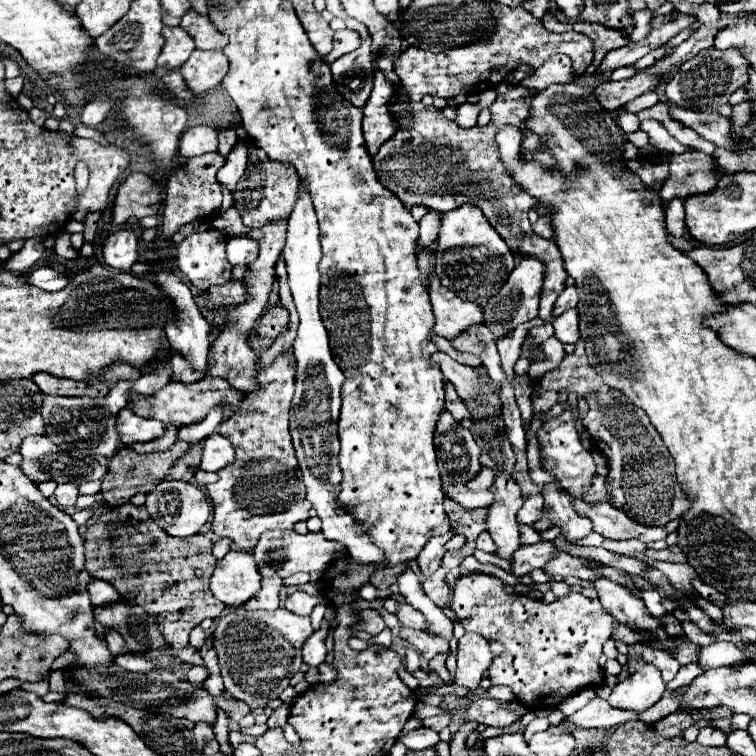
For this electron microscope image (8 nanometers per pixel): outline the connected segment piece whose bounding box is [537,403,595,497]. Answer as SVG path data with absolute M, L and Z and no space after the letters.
M565 403L565 411L563 415L549 419L539 431L537 431L537 439L541 445L541 455L543 455L543 467L547 471L555 469L555 477L559 479L561 487L571 493L573 497L579 495L583 497L589 489L591 489L591 481L595 477L595 461L591 457L591 453L581 445L579 435L575 431L575 421L571 417L569 405Z

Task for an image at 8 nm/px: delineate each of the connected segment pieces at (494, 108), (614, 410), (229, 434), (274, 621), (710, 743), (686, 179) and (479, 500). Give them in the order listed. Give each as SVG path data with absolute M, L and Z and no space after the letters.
M517 85L509 93L499 95L491 105L491 123L487 127L463 129L455 121L443 117L433 105L417 107L411 111L411 125L401 127L387 143L383 143L373 157L373 167L379 183L395 193L407 207L425 205L435 211L449 211L463 203L475 203L497 233L505 239L509 249L517 255L533 255L547 263L545 283L541 291L541 319L553 323L553 305L559 293L565 289L565 267L561 253L553 239L543 239L533 233L529 223L529 209L535 205L535 199L511 179L499 161L499 151L495 143L495 133L503 125L523 125L523 119L529 115L529 95L533 91Z
M583 341L577 343L573 355L563 357L557 369L541 377L541 387L545 391L575 393L587 401L589 411L581 423L591 433L593 441L609 463L607 481L613 497L611 505L643 525L667 525L691 507L691 499L687 493L683 493L683 485L675 473L675 461L663 445L661 435L649 423L649 417L643 409L635 407L621 391L611 389L601 381L601 375L587 361Z
M289 351L279 353L273 363L257 373L261 389L257 393L245 395L239 407L233 409L229 419L225 419L217 431L225 435L235 449L236 459L231 465L219 471L219 481L209 485L209 497L213 499L213 533L219 537L229 537L241 551L251 551L259 537L271 529L293 529L301 519L309 517L311 503L305 499L303 477L299 475L299 465L289 435L289 407L295 391L295 361Z
M237 607L219 617L211 641L217 651L221 677L225 681L225 689L231 693L231 699L245 701L251 709L265 709L267 701L279 697L289 685L291 677L299 671L301 645L311 633L313 627L309 617L293 615L287 609L267 613Z
M701 727L699 729L699 737L697 743L705 745L705 747L719 747L725 745L727 735L723 731L715 731L715 727Z
M689 149L681 155L673 155L669 169L671 175L667 183L663 183L659 193L665 205L673 197L685 199L695 193L707 193L723 177L723 173L715 167L715 159L695 149Z
M483 469L475 479L457 485L457 487L443 487L445 495L455 499L457 503L461 503L463 507L487 507L491 505L491 501L495 499L495 493L491 491L491 483L495 481L495 477L491 475L491 469Z

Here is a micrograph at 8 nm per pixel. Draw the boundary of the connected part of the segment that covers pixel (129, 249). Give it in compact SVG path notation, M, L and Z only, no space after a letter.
M119 229L107 237L103 247L103 259L107 265L119 271L129 271L139 257L137 245L139 245L139 233L135 229Z

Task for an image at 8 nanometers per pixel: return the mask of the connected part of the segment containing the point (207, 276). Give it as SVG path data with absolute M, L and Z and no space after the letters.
M217 229L195 231L175 249L175 265L187 275L189 283L205 291L231 279L233 265L225 257L225 235Z

